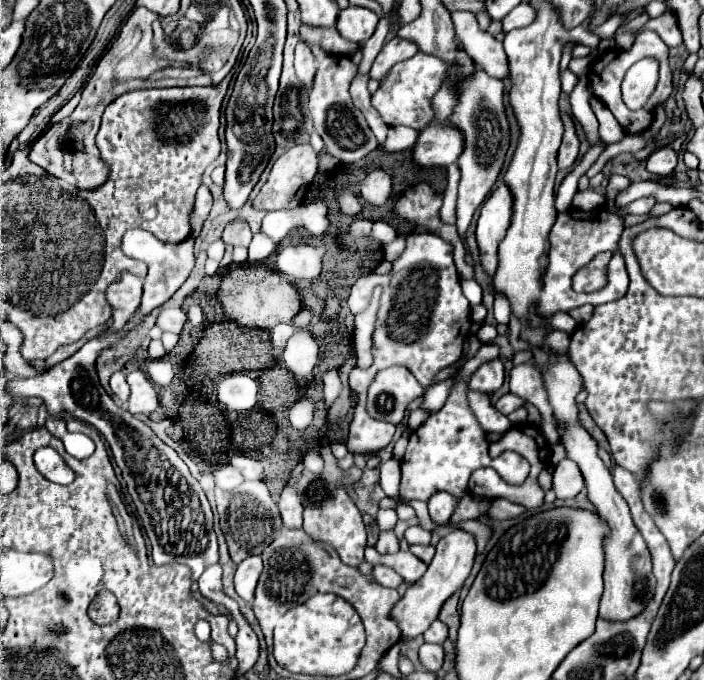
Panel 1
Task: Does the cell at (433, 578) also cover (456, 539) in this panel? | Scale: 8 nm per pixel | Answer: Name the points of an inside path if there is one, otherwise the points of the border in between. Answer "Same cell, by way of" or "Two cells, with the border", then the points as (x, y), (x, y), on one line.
Same cell, by way of (450, 562)

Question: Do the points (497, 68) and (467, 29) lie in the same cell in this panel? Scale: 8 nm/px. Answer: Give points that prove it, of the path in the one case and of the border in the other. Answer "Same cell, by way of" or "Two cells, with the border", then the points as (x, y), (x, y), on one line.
Same cell, by way of (483, 49)

